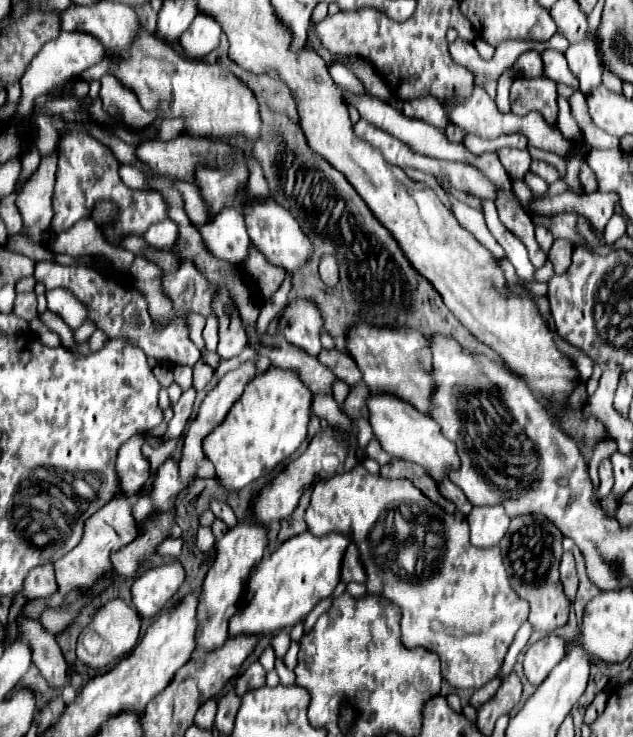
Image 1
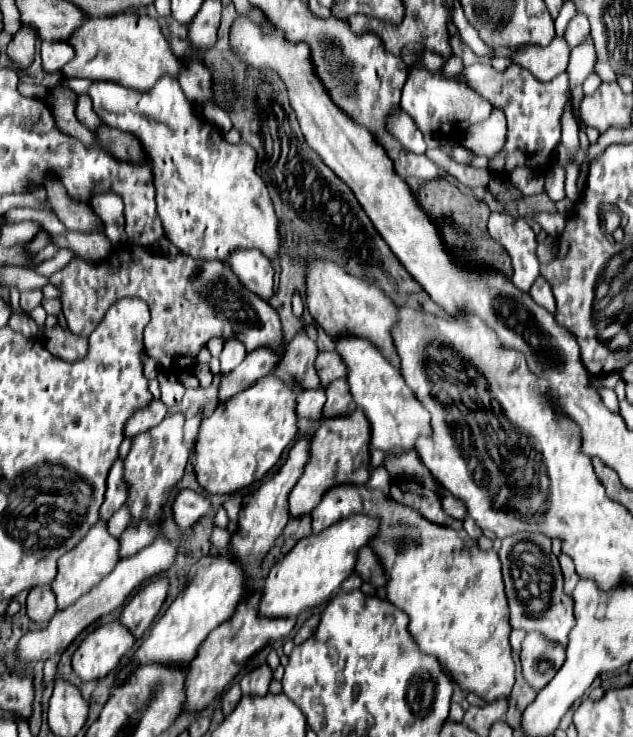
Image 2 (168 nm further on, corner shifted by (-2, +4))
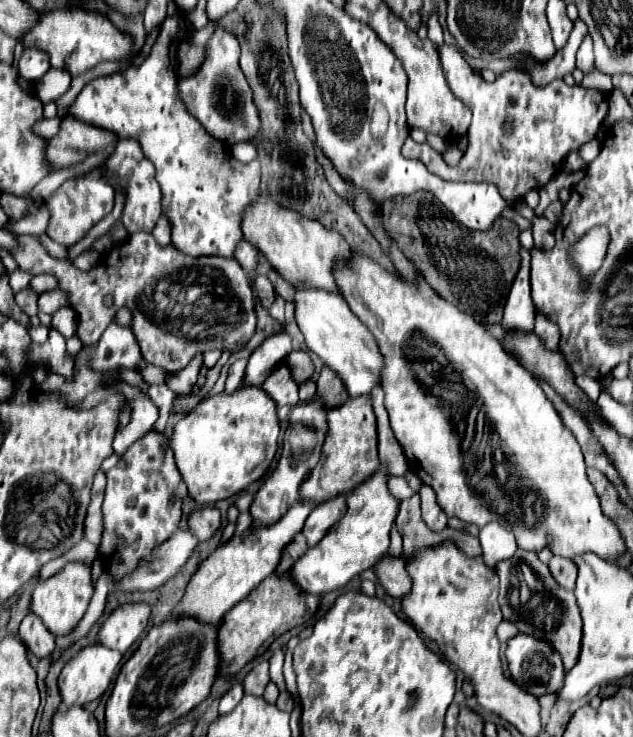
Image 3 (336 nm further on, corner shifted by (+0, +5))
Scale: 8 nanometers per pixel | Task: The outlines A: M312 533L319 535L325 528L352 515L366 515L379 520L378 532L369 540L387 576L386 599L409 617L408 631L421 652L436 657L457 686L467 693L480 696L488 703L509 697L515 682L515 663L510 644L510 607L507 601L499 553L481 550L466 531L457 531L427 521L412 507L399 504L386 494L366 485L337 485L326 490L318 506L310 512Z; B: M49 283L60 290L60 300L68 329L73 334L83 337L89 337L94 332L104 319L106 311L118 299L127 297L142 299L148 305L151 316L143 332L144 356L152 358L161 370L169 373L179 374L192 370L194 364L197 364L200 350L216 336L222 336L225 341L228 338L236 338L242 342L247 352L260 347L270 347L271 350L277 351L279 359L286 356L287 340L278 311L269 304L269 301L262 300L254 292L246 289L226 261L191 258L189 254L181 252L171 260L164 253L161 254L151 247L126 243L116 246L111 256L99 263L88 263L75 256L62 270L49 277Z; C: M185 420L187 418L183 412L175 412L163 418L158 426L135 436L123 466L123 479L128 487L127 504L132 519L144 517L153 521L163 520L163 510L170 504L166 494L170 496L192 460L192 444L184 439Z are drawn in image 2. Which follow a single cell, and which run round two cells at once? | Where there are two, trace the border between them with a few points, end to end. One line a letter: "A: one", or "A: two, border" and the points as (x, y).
A: one
B: one
C: one

